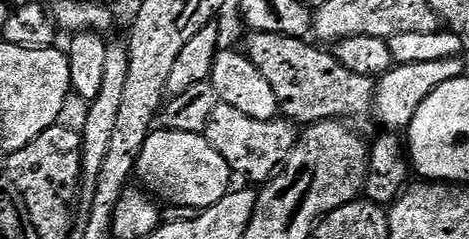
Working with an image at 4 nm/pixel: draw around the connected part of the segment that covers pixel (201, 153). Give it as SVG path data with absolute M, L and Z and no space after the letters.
M166 128L152 129L151 135L141 148L135 165L138 185L168 207L184 206L185 208L208 210L217 200L221 200L232 189L233 171L231 166L209 144L203 134L177 132Z

